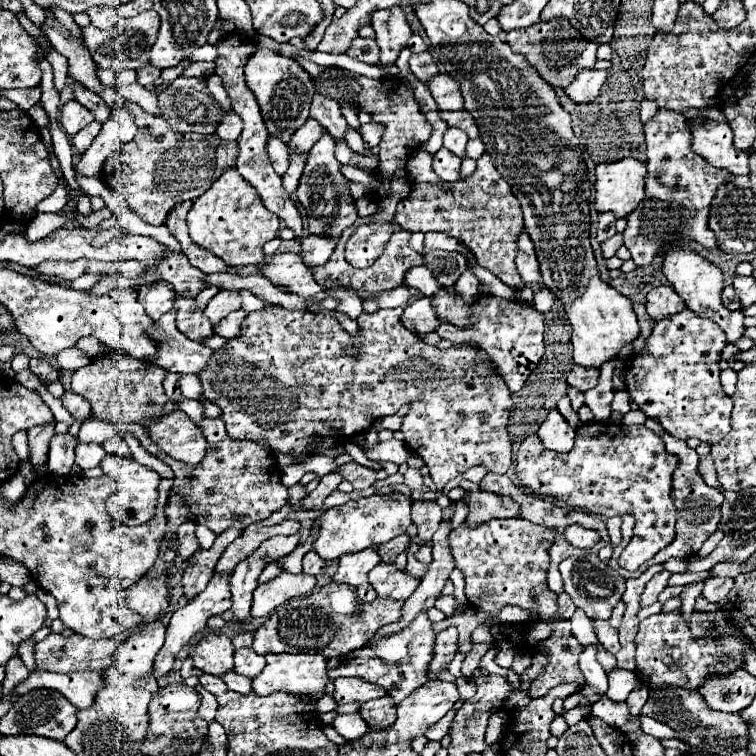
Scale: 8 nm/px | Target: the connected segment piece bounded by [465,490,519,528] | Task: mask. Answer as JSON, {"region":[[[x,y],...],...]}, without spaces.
{"region":[[[479,490],[477,494],[479,500],[473,500],[473,508],[465,520],[469,528],[477,528],[493,518],[515,518],[519,514],[519,506],[507,496],[499,496],[483,490]]]}

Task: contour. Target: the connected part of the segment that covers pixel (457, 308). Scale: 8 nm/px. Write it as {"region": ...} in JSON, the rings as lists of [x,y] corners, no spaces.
{"region":[[[441,288],[437,296],[431,298],[439,320],[443,322],[455,322],[457,326],[467,326],[469,324],[469,304],[463,304],[455,300],[455,290],[453,288]]]}

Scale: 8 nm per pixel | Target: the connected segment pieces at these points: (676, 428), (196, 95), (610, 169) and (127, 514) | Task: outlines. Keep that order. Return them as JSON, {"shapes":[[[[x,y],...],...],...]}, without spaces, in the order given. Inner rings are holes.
{"shapes":[[[[687,308],[671,318],[659,320],[651,336],[647,338],[643,352],[631,356],[631,360],[625,364],[625,386],[631,400],[649,418],[659,422],[671,436],[681,440],[695,436],[707,444],[717,444],[731,430],[730,419],[733,409],[732,400],[719,384],[719,362],[725,344],[725,332],[715,322],[699,318]]],[[[179,74],[167,90],[159,92],[159,110],[161,116],[167,120],[173,132],[199,132],[199,134],[213,134],[215,124],[221,120],[221,108],[215,104],[213,96],[207,90],[205,78],[189,78]]],[[[635,158],[597,164],[595,208],[613,212],[617,218],[631,214],[645,198],[647,164]]],[[[107,454],[101,468],[105,476],[115,480],[119,486],[117,492],[113,492],[107,498],[107,514],[125,526],[141,526],[147,520],[151,520],[157,506],[157,490],[159,490],[161,476],[151,468],[135,462],[131,456],[117,456],[117,454]]]]}

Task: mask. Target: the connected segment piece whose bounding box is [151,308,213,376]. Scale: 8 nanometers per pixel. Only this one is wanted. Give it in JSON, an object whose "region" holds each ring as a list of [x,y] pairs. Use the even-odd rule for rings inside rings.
{"region":[[[171,308],[155,322],[155,328],[151,328],[151,336],[159,340],[159,356],[155,358],[155,364],[167,368],[169,372],[199,376],[207,368],[213,350],[187,340],[175,326],[175,312],[177,310]]]}

